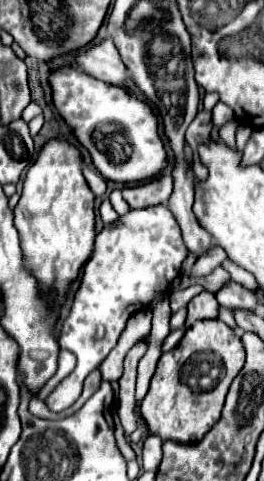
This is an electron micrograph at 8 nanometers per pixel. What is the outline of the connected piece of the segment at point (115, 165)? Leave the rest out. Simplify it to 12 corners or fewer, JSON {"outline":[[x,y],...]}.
{"outline":[[71,66],[53,70],[57,112],[105,180],[165,168],[143,100]]}

